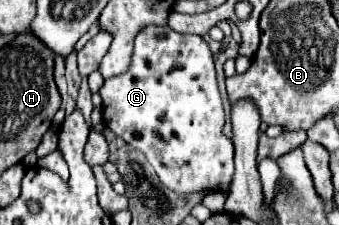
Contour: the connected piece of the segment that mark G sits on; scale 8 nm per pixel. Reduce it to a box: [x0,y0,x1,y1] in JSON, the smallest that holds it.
[100,25,234,195]

